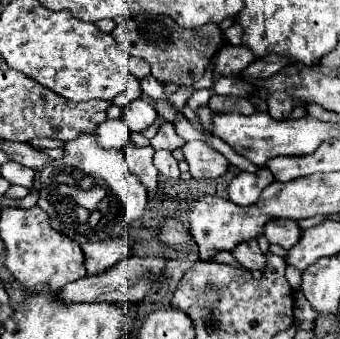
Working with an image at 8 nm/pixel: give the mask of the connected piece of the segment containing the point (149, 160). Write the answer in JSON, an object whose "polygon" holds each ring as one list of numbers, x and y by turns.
{"polygon":[[131,139,123,145,123,155,127,159,127,165,129,169,139,177,139,181,145,185,147,193,149,193,149,199,151,201,157,201,159,199,159,193,157,193,157,167,153,165,153,149,151,147,135,147,131,143]]}

